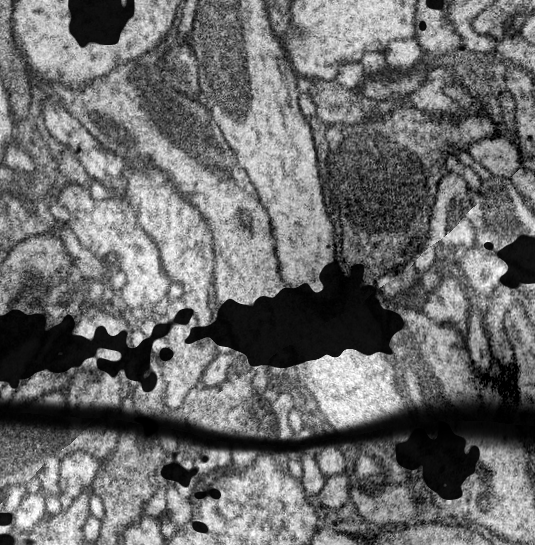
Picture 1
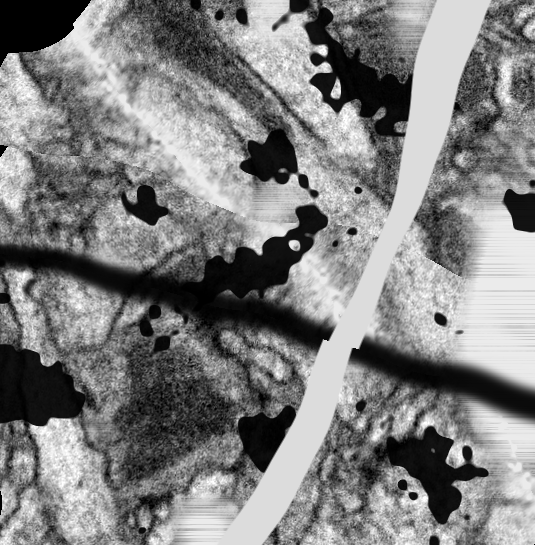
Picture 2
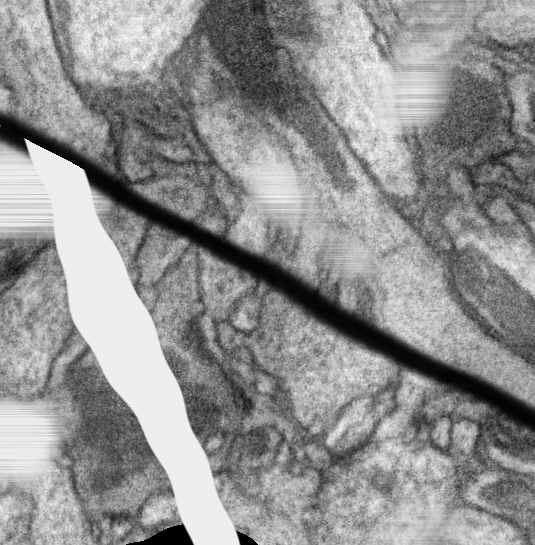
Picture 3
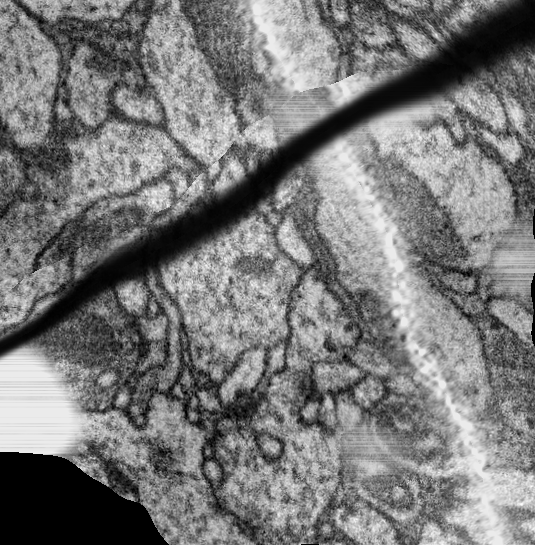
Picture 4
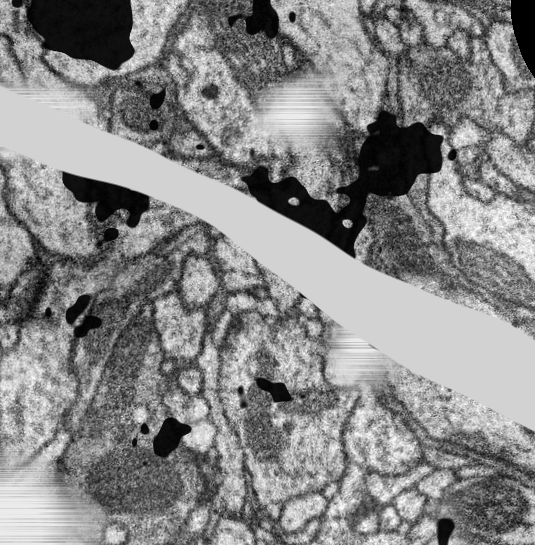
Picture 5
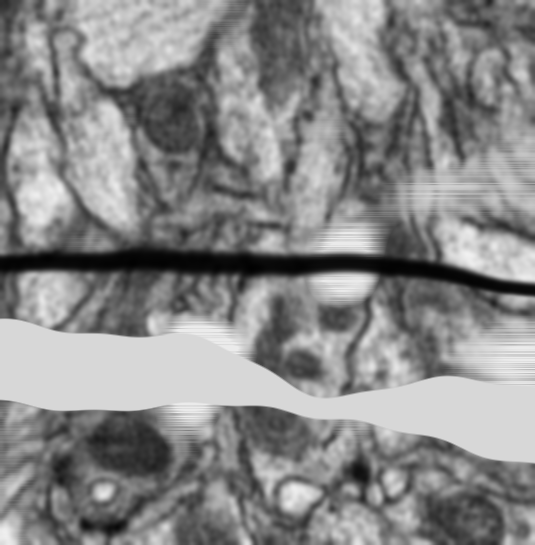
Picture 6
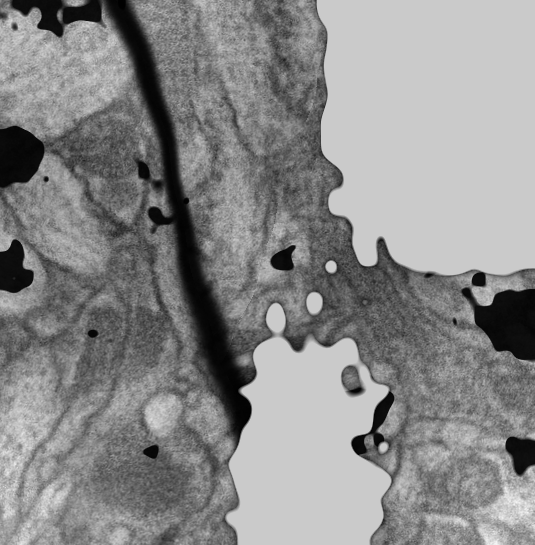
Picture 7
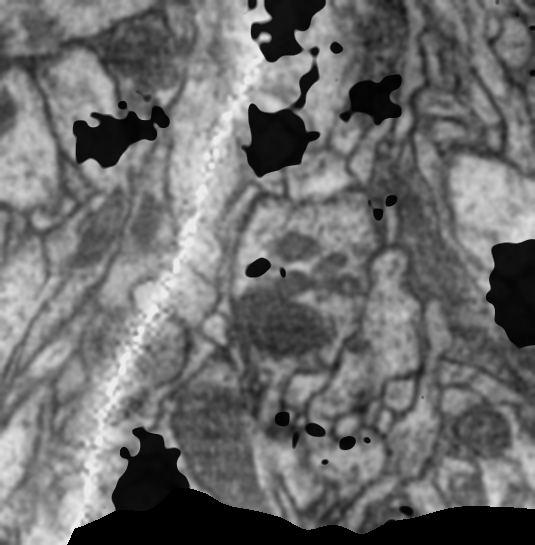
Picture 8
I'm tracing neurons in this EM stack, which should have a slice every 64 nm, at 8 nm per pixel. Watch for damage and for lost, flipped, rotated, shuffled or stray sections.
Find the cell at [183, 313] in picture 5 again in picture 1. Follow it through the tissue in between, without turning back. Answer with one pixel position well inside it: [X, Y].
[89, 397]

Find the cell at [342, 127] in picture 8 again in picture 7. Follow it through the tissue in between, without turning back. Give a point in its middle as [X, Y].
[282, 223]

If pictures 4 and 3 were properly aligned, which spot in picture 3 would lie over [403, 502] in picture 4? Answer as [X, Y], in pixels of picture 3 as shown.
[527, 506]

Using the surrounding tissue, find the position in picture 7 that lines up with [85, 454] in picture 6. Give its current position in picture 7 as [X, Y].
[83, 501]

